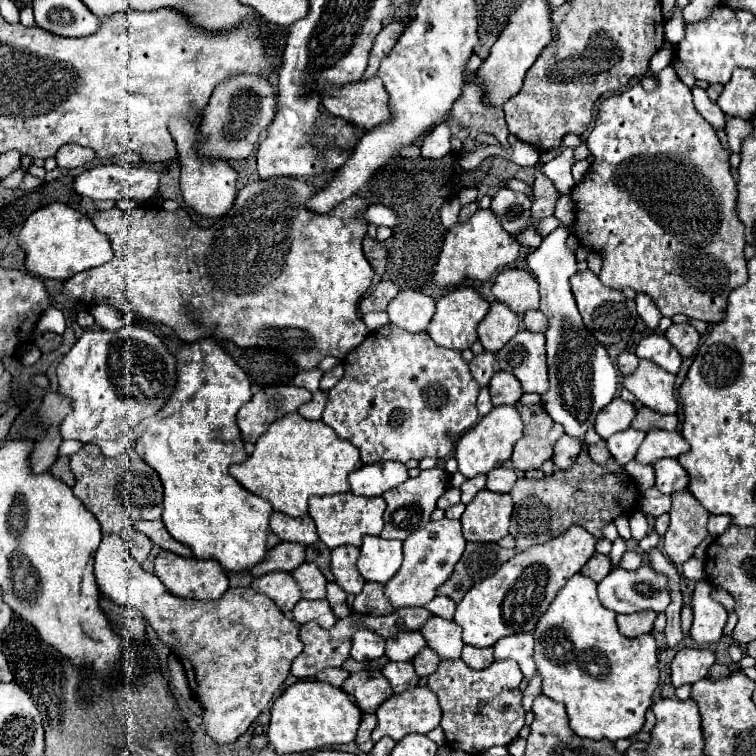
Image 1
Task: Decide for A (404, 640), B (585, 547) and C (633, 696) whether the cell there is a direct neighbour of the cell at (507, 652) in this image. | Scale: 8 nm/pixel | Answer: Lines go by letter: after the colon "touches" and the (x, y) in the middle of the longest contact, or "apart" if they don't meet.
A: apart
B: touches (510, 635)
C: touches (533, 652)

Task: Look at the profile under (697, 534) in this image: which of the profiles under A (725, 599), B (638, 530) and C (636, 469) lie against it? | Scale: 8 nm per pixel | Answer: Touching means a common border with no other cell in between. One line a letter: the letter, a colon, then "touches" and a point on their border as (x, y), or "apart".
A: apart
B: apart
C: apart

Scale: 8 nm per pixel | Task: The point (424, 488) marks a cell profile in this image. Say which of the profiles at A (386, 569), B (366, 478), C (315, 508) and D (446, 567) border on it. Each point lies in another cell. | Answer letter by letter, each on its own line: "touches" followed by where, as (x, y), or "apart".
A: touches (390, 539)
B: touches (394, 487)
C: touches (383, 514)
D: touches (417, 530)

